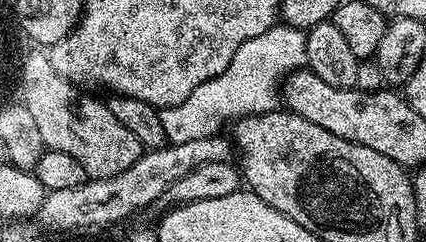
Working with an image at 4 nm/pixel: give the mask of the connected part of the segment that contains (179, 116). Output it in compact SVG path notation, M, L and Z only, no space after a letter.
M276 24L261 32L261 36L245 40L221 76L205 80L201 88L189 95L189 100L159 110L161 128L165 128L168 143L183 144L201 137L213 137L223 130L223 125L226 127L237 118L248 118L251 114L280 109L283 83L290 74L306 66L307 36L302 30L286 24Z

